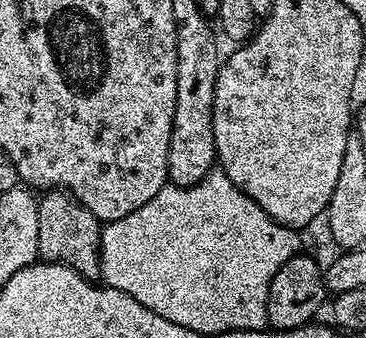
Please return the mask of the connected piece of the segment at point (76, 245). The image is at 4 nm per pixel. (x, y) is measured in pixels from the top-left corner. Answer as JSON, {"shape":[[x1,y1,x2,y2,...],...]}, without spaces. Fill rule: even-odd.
{"shape":[[48,193,38,202,38,249,39,258,45,263,60,263,81,278,100,279,100,232,101,220,90,213,81,203,67,193]]}

